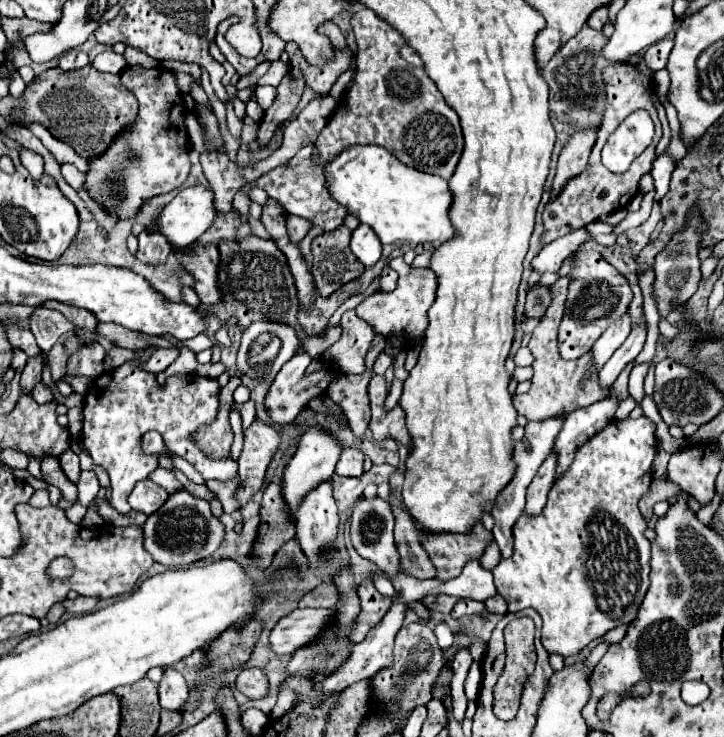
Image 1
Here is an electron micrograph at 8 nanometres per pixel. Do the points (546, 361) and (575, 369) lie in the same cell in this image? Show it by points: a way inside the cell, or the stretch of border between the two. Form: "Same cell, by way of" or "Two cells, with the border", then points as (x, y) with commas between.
Same cell, by way of (563, 378)

